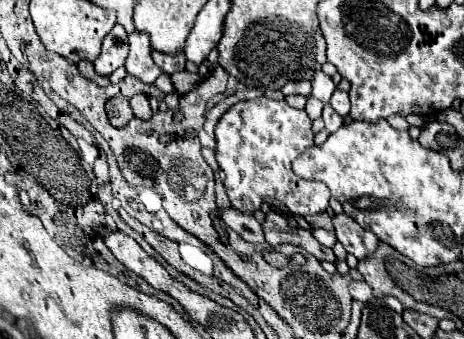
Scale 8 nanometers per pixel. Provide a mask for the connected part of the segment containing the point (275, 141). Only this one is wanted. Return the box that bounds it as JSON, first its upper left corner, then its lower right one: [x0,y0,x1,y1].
[216,97,330,215]

